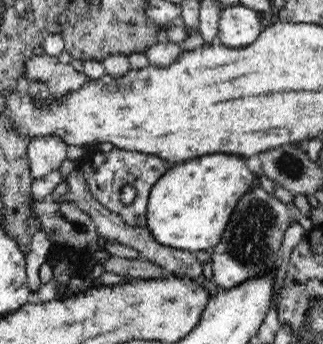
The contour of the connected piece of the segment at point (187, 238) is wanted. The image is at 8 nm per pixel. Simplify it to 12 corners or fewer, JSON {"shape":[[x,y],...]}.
{"shape":[[245,158],[173,165],[151,188],[146,228],[194,253],[221,241],[258,187]]}

